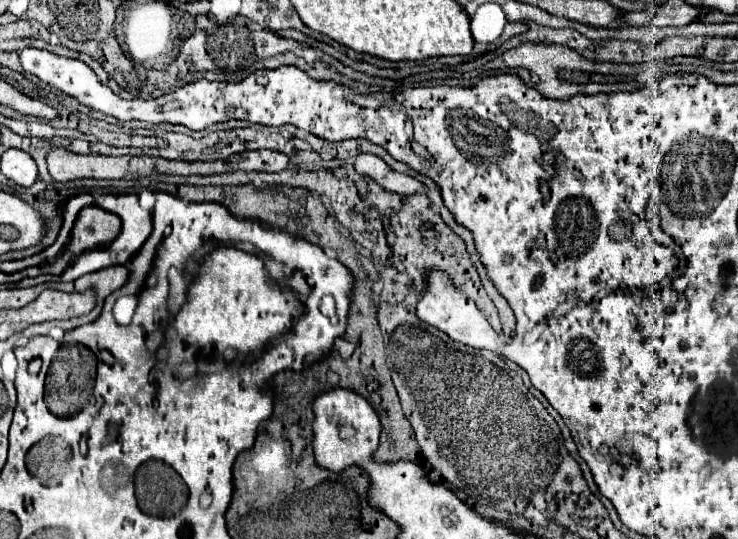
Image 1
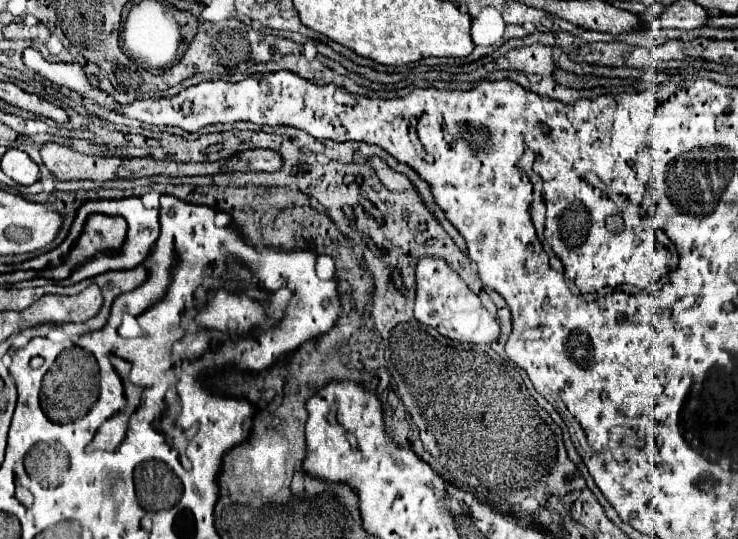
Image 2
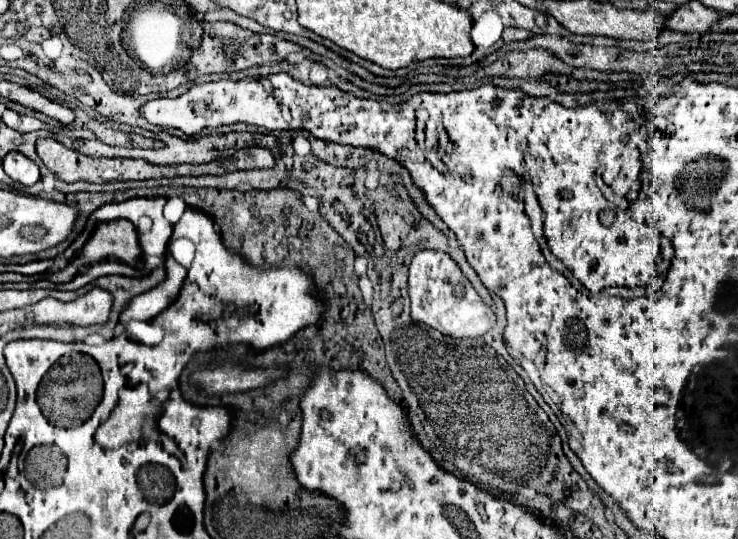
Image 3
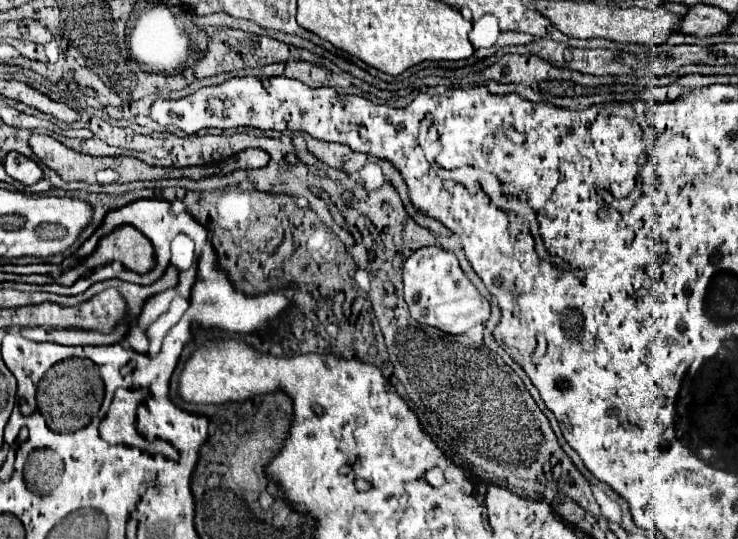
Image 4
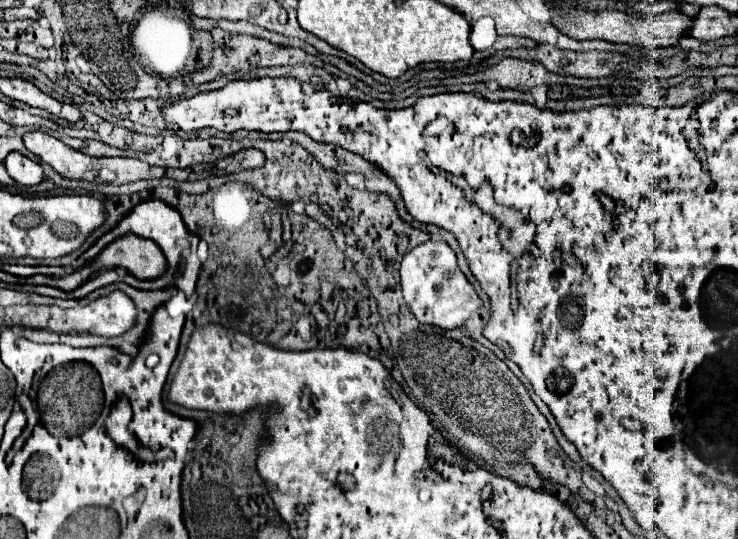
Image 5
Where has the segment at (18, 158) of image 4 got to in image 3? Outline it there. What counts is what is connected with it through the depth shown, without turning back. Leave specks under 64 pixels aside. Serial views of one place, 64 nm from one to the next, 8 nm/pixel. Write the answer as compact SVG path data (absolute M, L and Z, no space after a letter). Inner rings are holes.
M8 152L4 156L4 160L2 160L2 166L4 166L4 172L12 180L16 180L16 182L20 182L24 186L32 186L32 184L36 184L40 180L38 166L20 152Z

